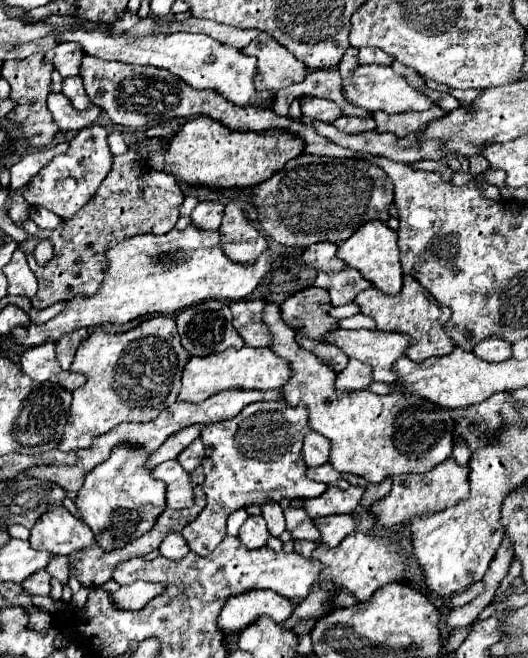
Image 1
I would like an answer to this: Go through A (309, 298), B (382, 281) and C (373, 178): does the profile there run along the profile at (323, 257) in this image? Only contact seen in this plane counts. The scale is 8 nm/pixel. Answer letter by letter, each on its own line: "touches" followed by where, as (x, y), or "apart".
A: apart
B: touches (339, 257)
C: touches (321, 241)

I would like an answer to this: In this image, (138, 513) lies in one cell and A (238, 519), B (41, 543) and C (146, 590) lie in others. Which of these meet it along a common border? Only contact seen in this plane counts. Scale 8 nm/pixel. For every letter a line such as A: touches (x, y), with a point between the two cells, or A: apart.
A: apart
B: touches (91, 531)
C: apart

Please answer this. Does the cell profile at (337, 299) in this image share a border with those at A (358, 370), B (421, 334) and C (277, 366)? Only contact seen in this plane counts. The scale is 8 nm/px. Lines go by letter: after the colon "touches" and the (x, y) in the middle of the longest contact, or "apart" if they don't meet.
A: apart
B: touches (362, 291)
C: apart

